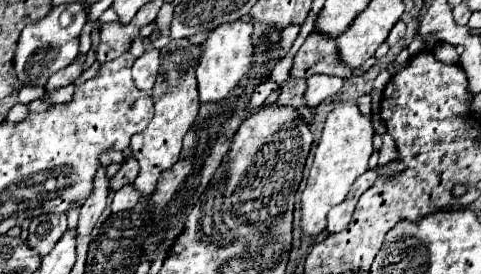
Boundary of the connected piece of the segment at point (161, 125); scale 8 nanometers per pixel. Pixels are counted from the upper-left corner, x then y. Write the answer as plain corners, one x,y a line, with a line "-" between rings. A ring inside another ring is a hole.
187,45
187,47
169,47
161,57
161,67
157,81
153,85
153,101
155,115
151,123
131,137
133,157
139,161
139,175
135,179
135,189
143,195
151,195
161,171
169,169
177,159
183,145
183,135
195,121
199,111
199,93
195,85
195,69
199,65
199,57
203,53
203,45

